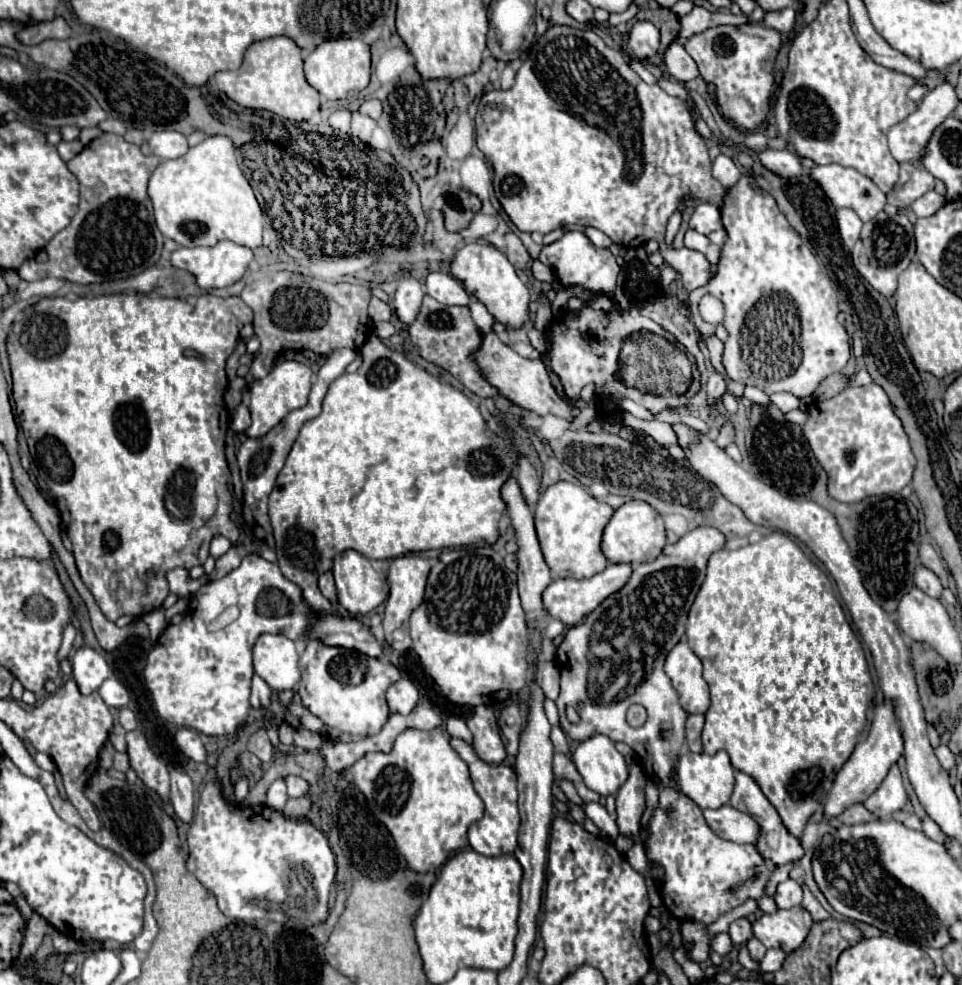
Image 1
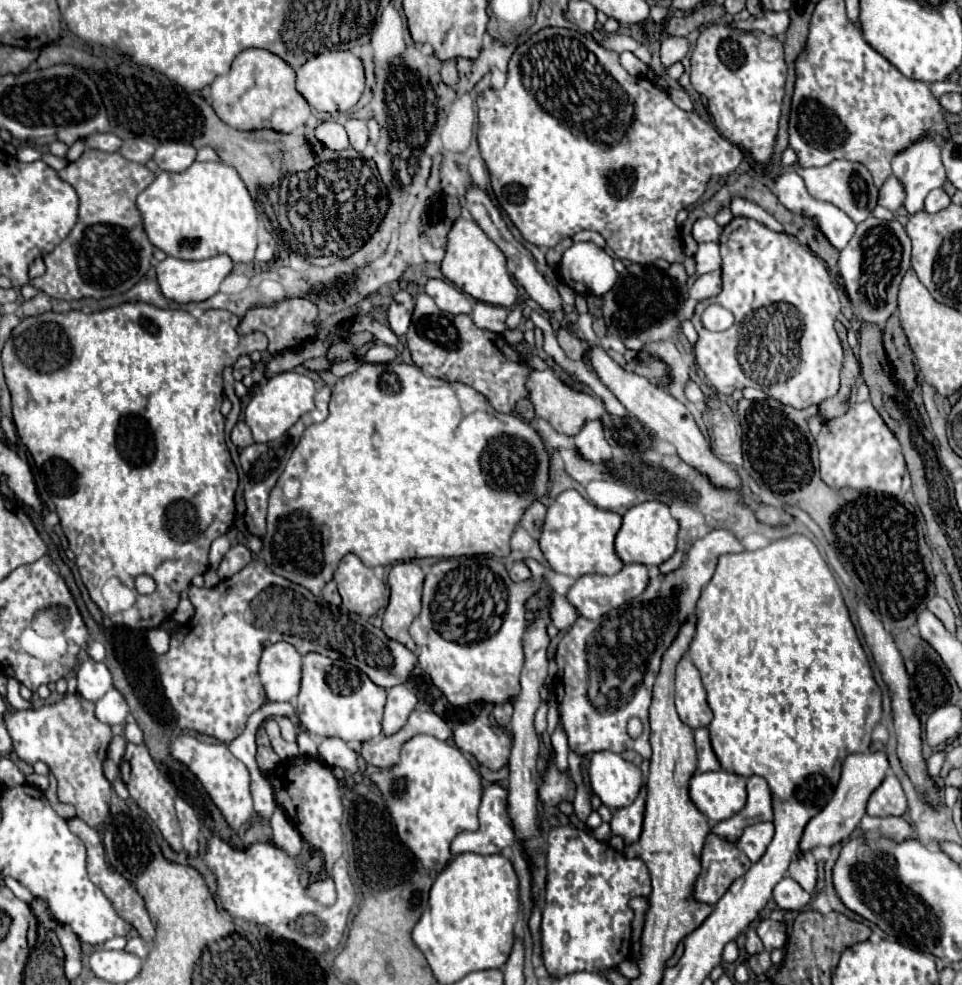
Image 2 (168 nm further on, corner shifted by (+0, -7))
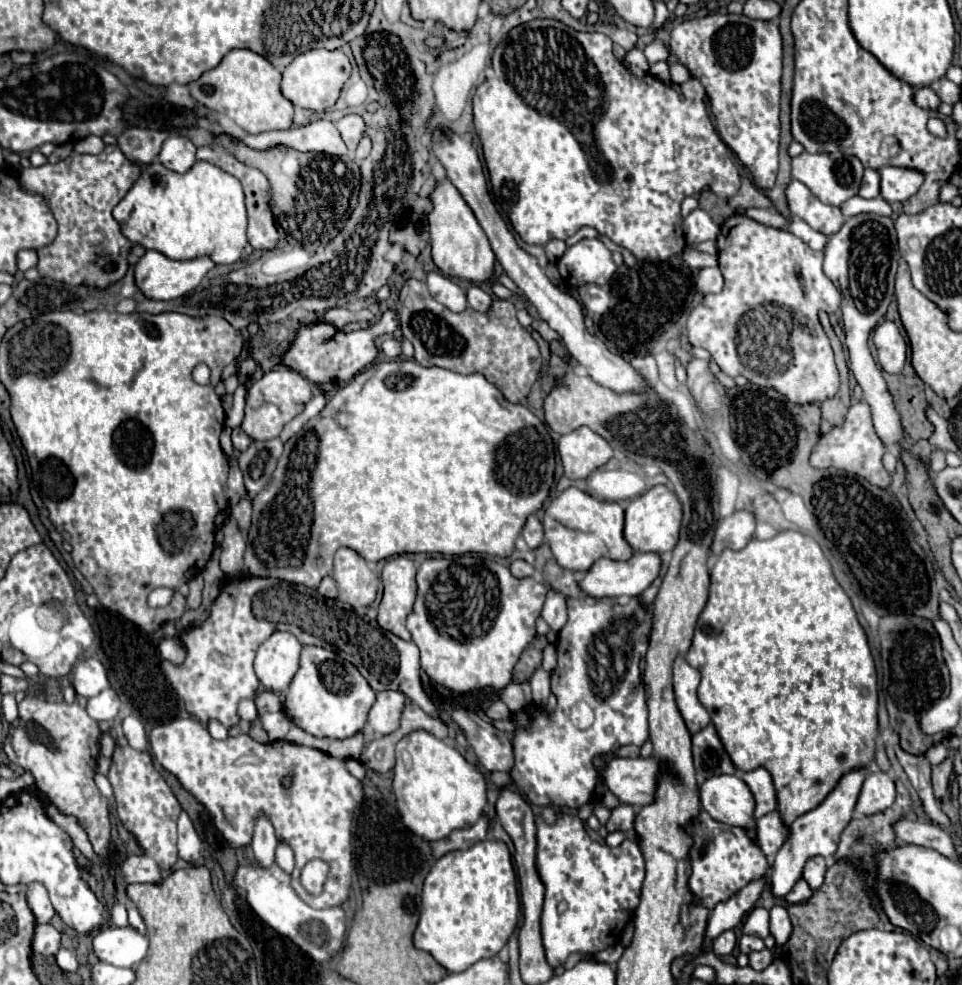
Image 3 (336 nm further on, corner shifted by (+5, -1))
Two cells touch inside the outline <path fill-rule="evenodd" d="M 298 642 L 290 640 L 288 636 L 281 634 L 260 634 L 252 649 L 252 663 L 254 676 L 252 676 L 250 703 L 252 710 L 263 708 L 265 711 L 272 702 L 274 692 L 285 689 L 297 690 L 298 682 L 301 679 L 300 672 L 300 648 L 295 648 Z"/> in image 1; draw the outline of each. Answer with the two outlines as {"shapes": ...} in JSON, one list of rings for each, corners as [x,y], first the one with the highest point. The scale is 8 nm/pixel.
{"shapes":[[[[260,634],[252,649],[254,674],[265,680],[271,690],[297,690],[301,679],[298,642],[281,634]]],[[[257,674],[252,676],[250,703],[253,711],[256,711],[256,708],[263,708],[262,711],[265,711],[273,700],[273,694],[274,690],[271,690],[265,680],[261,679]]]]}

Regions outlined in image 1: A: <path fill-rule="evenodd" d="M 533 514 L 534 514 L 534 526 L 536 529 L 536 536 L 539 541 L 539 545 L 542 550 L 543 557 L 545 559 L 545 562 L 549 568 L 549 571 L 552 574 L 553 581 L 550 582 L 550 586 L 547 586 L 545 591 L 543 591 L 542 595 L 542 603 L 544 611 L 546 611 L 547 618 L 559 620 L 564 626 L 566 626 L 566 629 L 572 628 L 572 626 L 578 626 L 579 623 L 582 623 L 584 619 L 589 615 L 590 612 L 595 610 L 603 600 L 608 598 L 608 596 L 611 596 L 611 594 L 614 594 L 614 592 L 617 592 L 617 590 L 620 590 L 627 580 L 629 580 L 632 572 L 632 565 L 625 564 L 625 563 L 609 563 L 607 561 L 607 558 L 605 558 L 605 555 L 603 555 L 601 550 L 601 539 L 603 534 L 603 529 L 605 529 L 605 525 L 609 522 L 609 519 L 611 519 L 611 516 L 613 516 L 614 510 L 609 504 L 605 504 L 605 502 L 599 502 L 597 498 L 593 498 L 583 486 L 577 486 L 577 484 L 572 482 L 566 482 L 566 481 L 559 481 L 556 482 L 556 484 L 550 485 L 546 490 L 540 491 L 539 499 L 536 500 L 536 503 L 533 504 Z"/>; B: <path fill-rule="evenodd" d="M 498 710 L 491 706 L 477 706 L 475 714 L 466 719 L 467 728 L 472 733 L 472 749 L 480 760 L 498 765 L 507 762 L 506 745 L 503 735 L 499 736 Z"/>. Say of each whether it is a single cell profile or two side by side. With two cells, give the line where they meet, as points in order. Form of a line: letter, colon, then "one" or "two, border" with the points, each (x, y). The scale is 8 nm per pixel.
A: two, border (610, 563), (589, 577), (553, 579)
B: one

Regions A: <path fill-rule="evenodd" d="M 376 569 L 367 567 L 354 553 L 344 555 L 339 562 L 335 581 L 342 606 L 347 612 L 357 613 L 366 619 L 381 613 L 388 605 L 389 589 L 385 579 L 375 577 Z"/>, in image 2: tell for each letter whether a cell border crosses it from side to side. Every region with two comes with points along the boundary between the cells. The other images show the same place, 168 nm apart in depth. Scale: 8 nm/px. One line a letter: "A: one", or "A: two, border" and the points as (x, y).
A: one

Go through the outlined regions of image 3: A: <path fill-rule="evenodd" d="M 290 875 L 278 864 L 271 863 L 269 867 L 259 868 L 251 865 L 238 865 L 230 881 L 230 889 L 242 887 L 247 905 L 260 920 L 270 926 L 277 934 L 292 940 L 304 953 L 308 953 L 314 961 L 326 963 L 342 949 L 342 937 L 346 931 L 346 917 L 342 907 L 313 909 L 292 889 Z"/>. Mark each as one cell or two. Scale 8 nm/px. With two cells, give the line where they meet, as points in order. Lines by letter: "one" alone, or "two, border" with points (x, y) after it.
A: one

